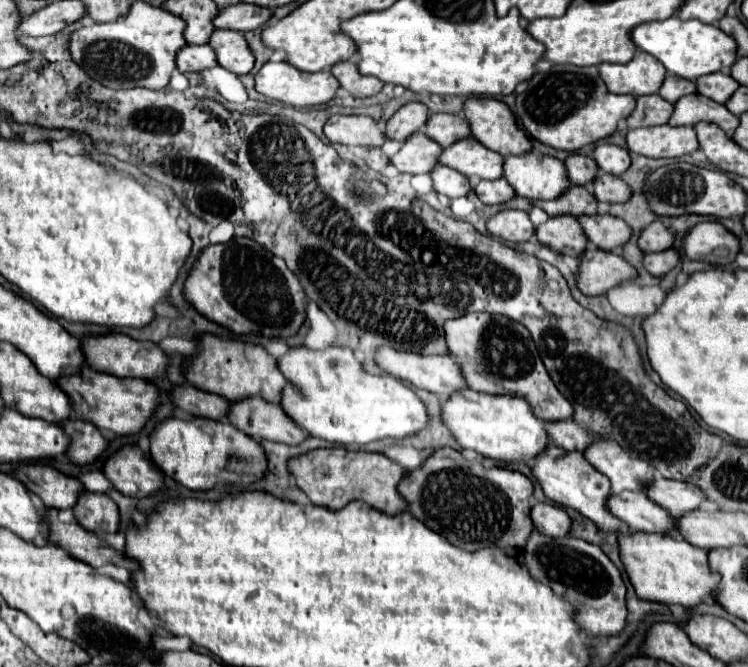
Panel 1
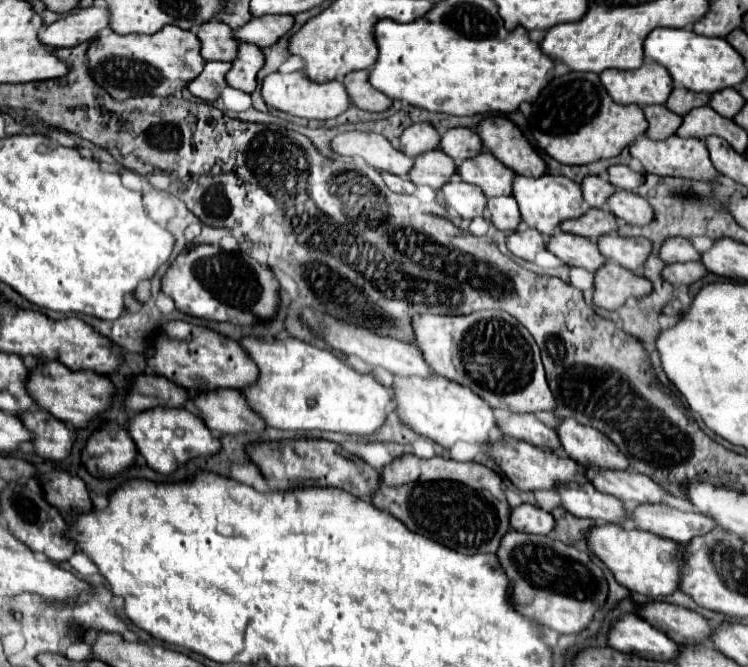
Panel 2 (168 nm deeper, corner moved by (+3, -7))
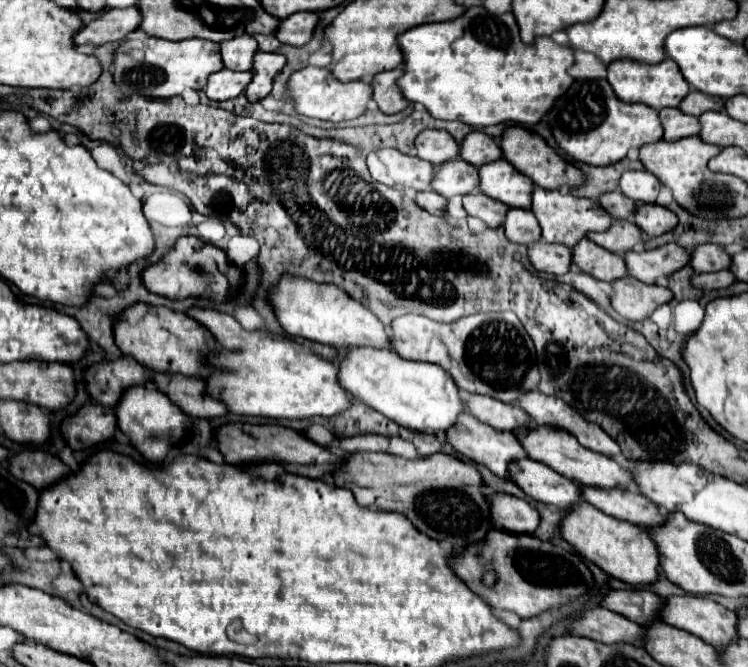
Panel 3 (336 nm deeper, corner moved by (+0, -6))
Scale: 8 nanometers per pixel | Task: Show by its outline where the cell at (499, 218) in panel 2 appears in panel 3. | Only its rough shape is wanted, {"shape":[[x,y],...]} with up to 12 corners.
{"shape":[[508,209],[504,229],[514,243],[540,239],[536,217],[528,209]]}

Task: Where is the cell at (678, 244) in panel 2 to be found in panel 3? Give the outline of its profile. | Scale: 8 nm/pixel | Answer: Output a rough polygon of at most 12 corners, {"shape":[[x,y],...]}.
{"shape":[[720,245],[690,249],[690,267],[698,273],[728,269],[730,255]]}

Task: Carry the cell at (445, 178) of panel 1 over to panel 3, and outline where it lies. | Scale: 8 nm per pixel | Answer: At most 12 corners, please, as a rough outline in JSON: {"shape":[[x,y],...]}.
{"shape":[[480,191],[464,195],[466,213],[488,227],[504,223],[504,203]]}

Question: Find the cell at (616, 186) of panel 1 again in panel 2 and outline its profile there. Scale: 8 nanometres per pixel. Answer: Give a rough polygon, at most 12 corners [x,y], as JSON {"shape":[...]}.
{"shape":[[617,190],[607,208],[633,226],[653,220],[653,208],[637,194]]}

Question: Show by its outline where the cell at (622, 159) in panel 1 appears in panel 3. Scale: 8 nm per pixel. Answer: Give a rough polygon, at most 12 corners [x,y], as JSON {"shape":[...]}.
{"shape":[[646,169],[624,171],[620,191],[656,203],[660,181]]}

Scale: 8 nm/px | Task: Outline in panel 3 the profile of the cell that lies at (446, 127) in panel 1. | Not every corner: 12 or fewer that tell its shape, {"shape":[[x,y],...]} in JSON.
{"shape":[[482,131],[460,141],[460,157],[474,167],[502,157]]}

